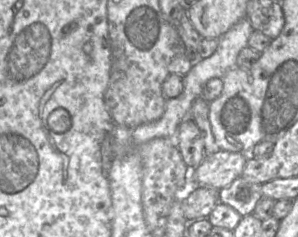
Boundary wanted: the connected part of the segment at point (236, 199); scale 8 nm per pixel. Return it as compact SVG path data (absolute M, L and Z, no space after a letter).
M240 176L229 186L219 190L220 202L234 208L241 216L252 214L258 201L263 197L262 184Z

